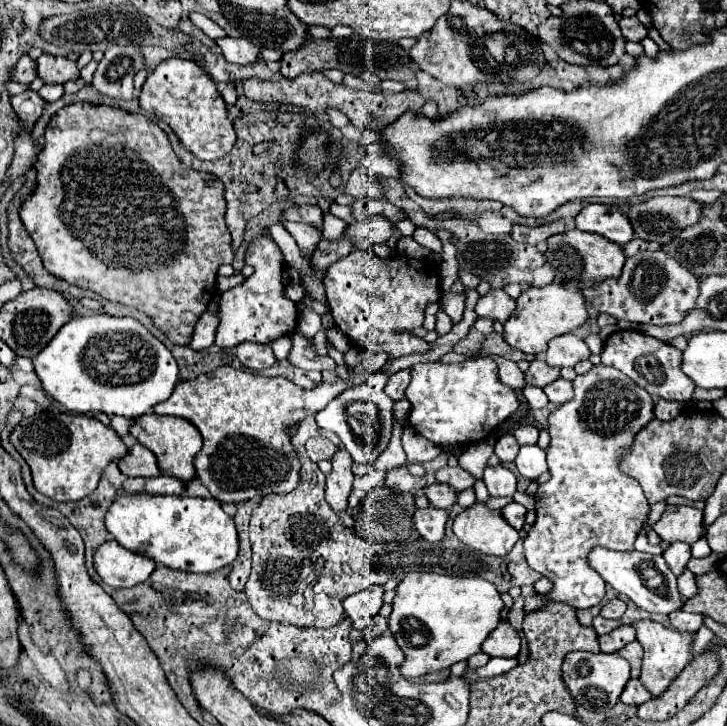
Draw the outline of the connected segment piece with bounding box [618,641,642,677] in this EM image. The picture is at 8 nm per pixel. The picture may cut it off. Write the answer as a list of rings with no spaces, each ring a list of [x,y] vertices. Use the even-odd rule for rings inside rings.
[[[632,641],[630,645],[622,647],[618,653],[620,657],[624,657],[630,667],[632,667],[632,677],[638,677],[638,665],[640,665],[640,651],[642,651],[642,645],[638,641]]]

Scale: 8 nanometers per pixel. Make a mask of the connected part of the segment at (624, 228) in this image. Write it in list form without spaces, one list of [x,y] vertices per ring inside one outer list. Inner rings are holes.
[[[592,203],[586,205],[576,217],[576,229],[588,231],[588,233],[598,233],[614,243],[628,243],[632,241],[632,225],[628,217],[620,211],[618,205],[602,205],[602,203]]]

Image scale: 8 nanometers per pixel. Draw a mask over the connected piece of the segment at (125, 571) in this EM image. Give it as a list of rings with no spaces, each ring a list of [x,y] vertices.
[[[106,541],[94,553],[94,569],[110,587],[134,587],[148,579],[154,571],[154,561],[128,553],[118,541]]]

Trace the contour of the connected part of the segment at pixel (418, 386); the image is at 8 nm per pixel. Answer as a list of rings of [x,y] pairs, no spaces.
[[[490,357],[462,363],[416,363],[410,367],[412,381],[406,399],[412,403],[408,423],[434,445],[466,445],[476,441],[476,425],[486,433],[518,411],[516,391],[498,379],[498,367]]]

